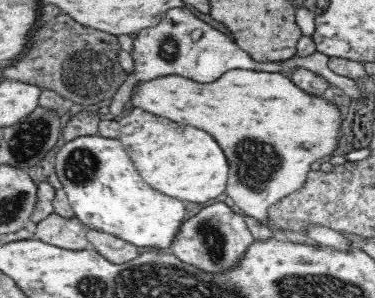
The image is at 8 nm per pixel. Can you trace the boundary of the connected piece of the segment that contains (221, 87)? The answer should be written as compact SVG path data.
M230 70L207 84L176 74L161 75L135 83L129 102L133 108L140 108L179 124L195 126L211 134L229 161L227 196L245 211L244 216L255 217L268 227L273 226L268 215L270 206L301 187L306 181L306 174L311 171L309 166L327 156L339 142L340 113L335 104L305 94L294 85L292 79L277 72Z

